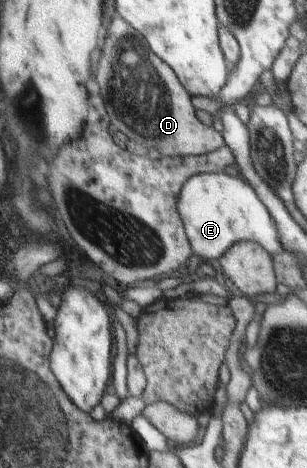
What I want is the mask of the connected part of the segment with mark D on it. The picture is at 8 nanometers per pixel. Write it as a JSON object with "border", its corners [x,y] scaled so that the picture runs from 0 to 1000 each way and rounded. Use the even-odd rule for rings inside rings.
{"border":[[[368,36],[349,53],[309,165],[329,173],[349,246],[375,241],[394,263],[453,288],[427,301],[511,318],[524,335],[648,333],[730,310],[717,284],[642,256],[619,205],[564,152],[476,103],[472,83],[394,36]]]}

